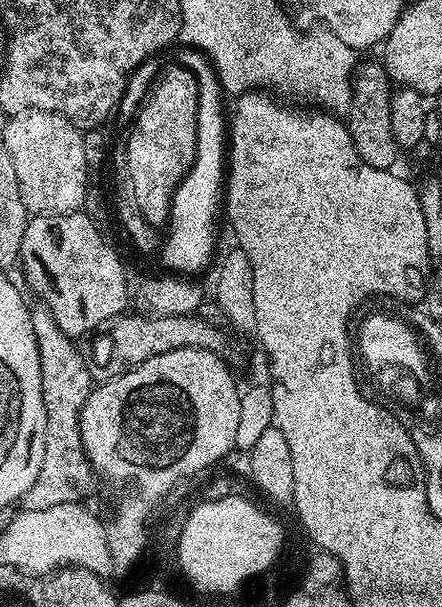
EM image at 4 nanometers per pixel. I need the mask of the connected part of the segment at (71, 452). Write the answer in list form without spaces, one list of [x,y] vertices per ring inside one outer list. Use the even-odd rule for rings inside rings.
[[[44,307],[32,310],[31,323],[39,347],[43,407],[47,411],[47,439],[43,447],[43,467],[39,467],[39,475],[35,483],[31,483],[31,491],[21,497],[19,505],[21,509],[38,511],[43,507],[59,507],[59,503],[84,502],[95,482],[95,474],[81,446],[81,408],[91,388],[89,369],[80,351],[73,346],[76,345],[74,338],[59,331],[55,319]]]

